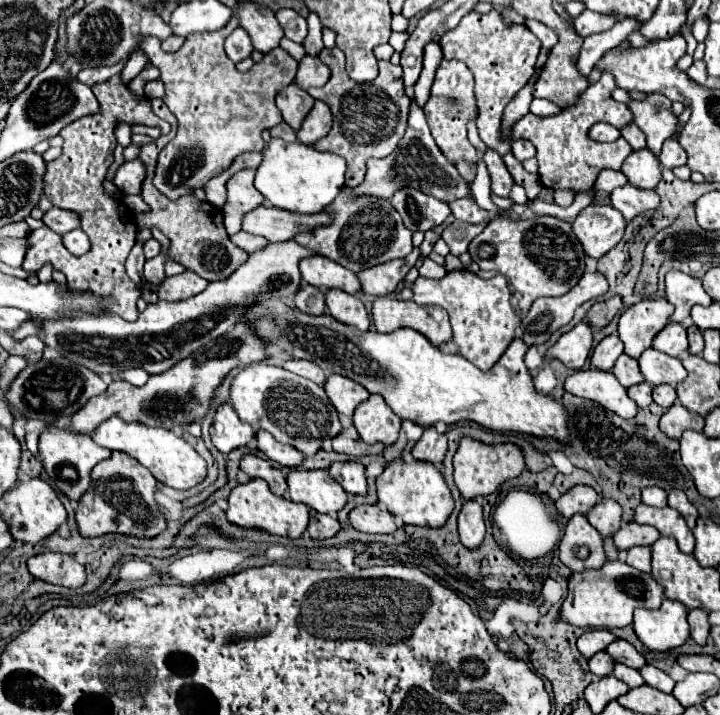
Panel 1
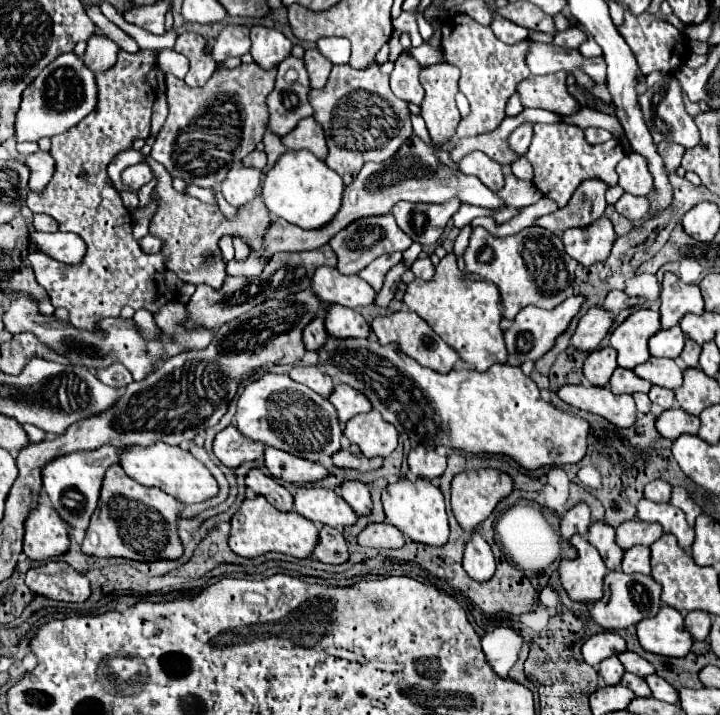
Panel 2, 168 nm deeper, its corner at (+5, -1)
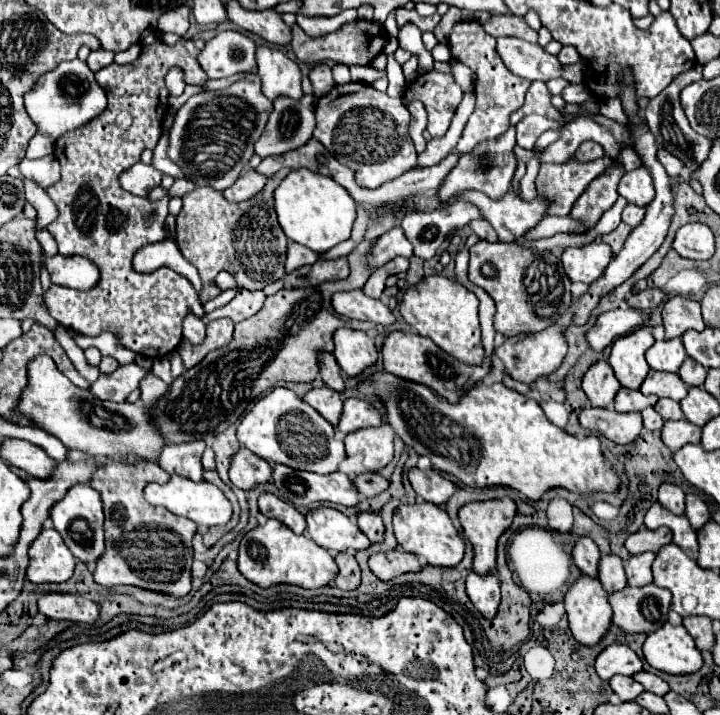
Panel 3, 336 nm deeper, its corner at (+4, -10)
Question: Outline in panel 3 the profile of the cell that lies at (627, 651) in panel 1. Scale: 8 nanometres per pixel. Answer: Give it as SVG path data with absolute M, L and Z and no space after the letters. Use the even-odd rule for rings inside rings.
M648 672L634 674L634 680L640 682L648 692L652 692L652 694L656 694L656 696L664 696L664 694L670 692L670 686L668 686L662 678L658 678L658 676L654 676L654 674L648 674Z

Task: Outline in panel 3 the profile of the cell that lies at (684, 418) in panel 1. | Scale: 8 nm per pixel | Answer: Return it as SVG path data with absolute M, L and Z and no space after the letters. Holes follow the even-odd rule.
M676 420L676 422L666 422L662 428L662 440L670 450L678 450L684 444L700 444L700 428L690 424L688 420Z

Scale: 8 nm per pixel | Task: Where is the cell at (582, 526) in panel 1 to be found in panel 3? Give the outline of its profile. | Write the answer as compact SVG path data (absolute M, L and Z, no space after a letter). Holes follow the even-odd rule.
M580 576L564 598L568 626L580 646L596 646L612 626L612 606L598 578Z

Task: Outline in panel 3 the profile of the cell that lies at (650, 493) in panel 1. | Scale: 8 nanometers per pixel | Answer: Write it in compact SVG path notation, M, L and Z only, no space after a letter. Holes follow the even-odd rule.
M662 484L658 492L658 502L674 514L684 514L684 490L676 484Z

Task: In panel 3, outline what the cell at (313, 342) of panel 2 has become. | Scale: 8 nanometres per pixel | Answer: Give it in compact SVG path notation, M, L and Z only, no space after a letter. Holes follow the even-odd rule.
M322 354L320 356L320 376L326 386L330 386L336 392L344 392L344 378L340 372L340 366L334 362L332 354Z

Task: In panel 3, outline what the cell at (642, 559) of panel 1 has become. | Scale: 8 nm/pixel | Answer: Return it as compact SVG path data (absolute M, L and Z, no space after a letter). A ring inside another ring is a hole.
M644 552L640 556L630 556L624 564L626 576L628 576L628 586L646 586L652 582L652 562L654 562L654 552Z

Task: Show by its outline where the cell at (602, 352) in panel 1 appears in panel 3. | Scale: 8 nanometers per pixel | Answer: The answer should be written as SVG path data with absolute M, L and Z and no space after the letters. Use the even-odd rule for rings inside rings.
M596 362L590 366L582 380L582 388L596 408L608 408L614 402L616 392L620 390L620 382L616 382L616 376L612 374L612 368L608 362Z

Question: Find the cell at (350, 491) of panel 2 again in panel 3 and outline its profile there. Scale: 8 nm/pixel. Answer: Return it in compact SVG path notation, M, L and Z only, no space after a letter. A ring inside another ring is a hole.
M362 512L358 516L358 526L360 530L372 540L372 542L382 542L384 540L384 522L378 514L368 514Z

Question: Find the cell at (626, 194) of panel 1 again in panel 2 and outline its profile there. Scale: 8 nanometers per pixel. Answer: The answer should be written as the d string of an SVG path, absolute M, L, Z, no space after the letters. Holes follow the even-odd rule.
M623 193L621 199L615 203L615 211L629 221L641 221L649 215L649 199Z

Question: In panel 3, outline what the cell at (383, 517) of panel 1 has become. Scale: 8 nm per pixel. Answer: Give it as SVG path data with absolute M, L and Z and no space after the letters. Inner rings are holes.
M398 546L392 552L374 554L370 558L370 570L376 574L378 580L388 582L388 580L394 580L406 572L420 572L422 562L418 560L418 556L408 554L408 552L400 550L400 546Z

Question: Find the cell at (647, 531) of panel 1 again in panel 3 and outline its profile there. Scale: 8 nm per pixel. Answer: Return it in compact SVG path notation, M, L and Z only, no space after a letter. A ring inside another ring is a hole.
M642 528L634 534L628 536L626 540L626 548L630 554L642 554L642 552L658 552L662 546L672 542L672 532L670 528L656 528L656 530L648 530Z

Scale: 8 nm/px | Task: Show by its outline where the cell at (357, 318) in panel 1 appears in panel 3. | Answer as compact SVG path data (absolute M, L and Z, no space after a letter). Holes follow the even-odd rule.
M340 328L334 334L334 344L334 358L350 378L360 378L366 368L376 364L378 350L366 332Z

